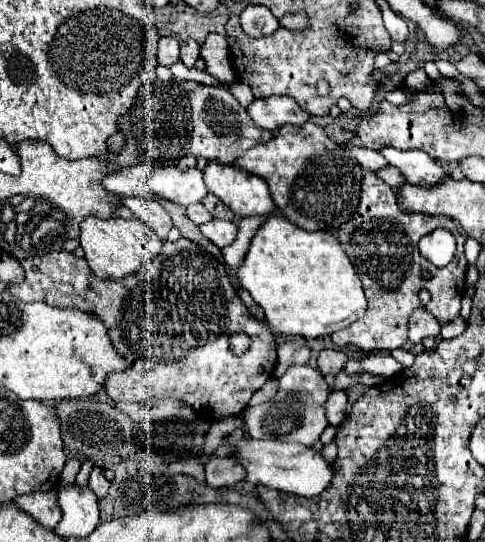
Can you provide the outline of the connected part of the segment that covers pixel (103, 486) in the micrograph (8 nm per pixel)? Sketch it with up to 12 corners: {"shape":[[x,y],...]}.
{"shape":[[100,467],[92,469],[88,487],[102,499],[108,493],[108,479]]}

